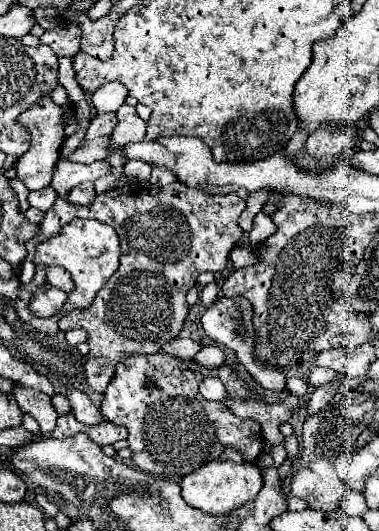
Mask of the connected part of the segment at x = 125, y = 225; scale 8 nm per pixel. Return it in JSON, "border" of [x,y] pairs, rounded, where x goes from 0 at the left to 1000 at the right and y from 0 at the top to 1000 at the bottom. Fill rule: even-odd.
{"border":[[[346,341],[314,356],[256,367],[235,390],[187,386],[150,371],[140,390],[119,397],[103,446],[71,458],[77,476],[61,492],[50,529],[77,533],[92,518],[92,465],[113,458],[113,450],[150,443],[193,412],[256,412],[309,435],[319,454],[319,499],[309,514],[272,537],[235,582],[193,586],[156,601],[161,623],[219,616],[235,627],[235,669],[224,684],[230,721],[256,740],[277,740],[303,687],[325,672],[425,661],[441,642],[472,631],[499,589],[488,567],[493,548],[520,533],[530,514],[578,514],[594,507],[609,469],[641,443],[625,412],[646,390],[646,379],[625,363],[557,367],[541,356],[509,356],[483,345],[409,352]]]}

